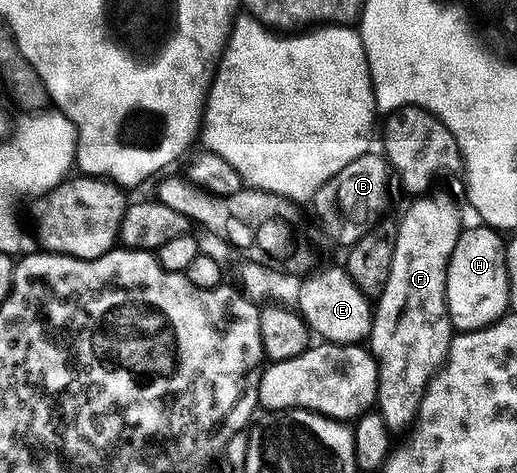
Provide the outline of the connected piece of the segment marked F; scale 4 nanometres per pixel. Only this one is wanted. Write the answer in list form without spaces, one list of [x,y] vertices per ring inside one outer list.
[[[444,194],[428,197],[417,197],[413,201],[416,203],[401,216],[400,222],[398,221],[390,276],[386,280],[386,288],[380,293],[380,297],[375,299],[372,312],[370,349],[378,368],[376,406],[384,417],[384,423],[392,432],[404,429],[407,431],[415,423],[424,394],[428,391],[437,370],[444,365],[454,337],[454,327],[448,315],[446,300],[446,268],[450,264],[454,244],[458,244],[458,236],[462,229],[460,210],[456,207],[455,200],[447,198]]]

